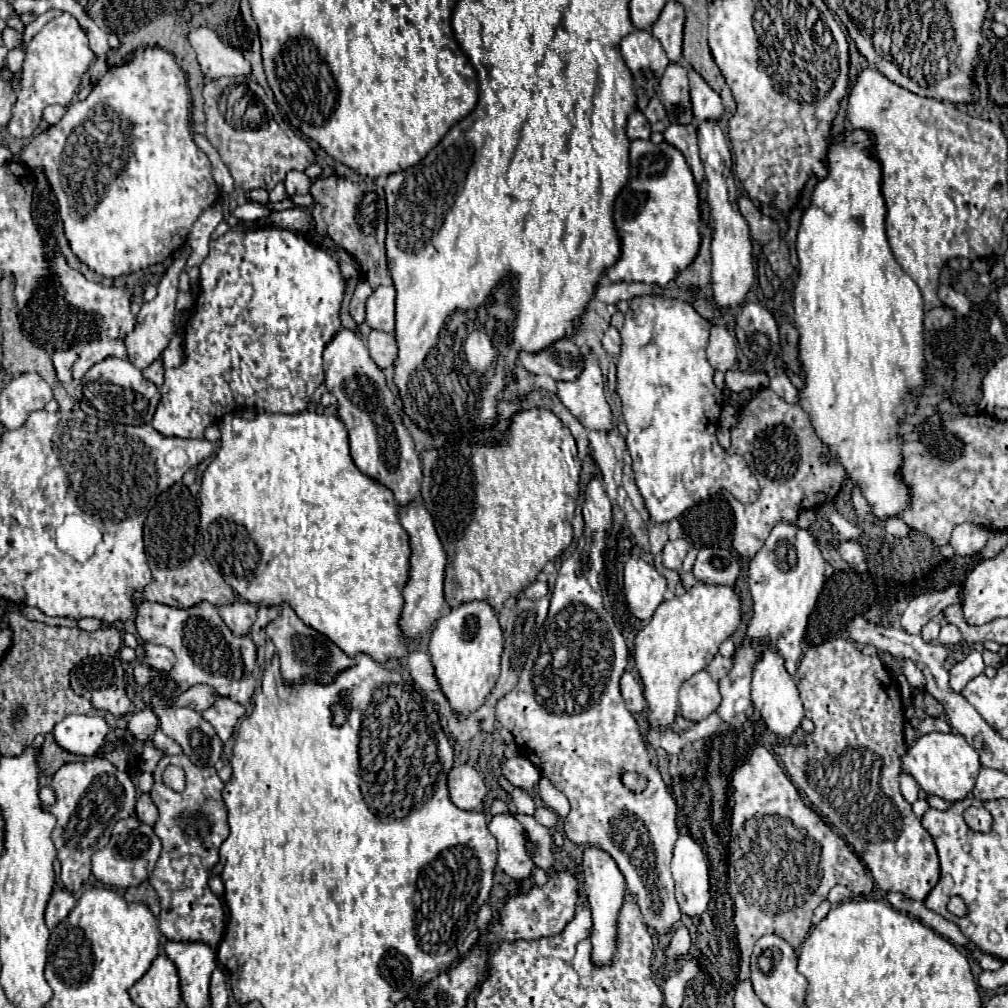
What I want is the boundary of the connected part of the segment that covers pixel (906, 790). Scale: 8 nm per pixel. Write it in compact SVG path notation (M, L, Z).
M901 773L901 793L907 799L907 803L915 803L917 795L919 795L919 785L915 783L915 779L911 775Z

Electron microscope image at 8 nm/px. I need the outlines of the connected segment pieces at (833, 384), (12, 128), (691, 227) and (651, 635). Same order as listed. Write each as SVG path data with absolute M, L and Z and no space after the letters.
M849 129L843 131L839 137L829 137L829 145L827 145L827 155L825 155L825 165L827 165L827 175L817 181L817 185L813 187L813 197L811 197L811 205L805 209L803 217L801 217L801 225L799 225L799 233L797 233L797 257L799 257L799 279L795 283L795 291L793 291L793 307L795 307L795 323L797 323L797 331L801 335L799 339L799 361L803 365L803 371L807 375L805 379L805 389L801 389L801 407L811 415L813 427L817 431L817 435L821 437L821 441L829 447L827 457L823 457L827 463L839 461L845 471L847 477L851 479L853 485L861 487L865 499L869 501L869 505L873 507L873 513L879 517L893 517L897 515L901 509L907 507L909 503L909 489L907 485L901 483L899 471L901 471L901 439L899 439L899 427L901 427L901 417L907 413L913 413L917 409L917 403L911 395L911 389L919 387L925 383L925 357L923 357L923 297L921 297L921 289L917 287L917 283L899 267L899 263L893 257L893 251L889 247L887 235L885 235L885 215L887 215L887 207L885 207L885 199L881 193L881 163L875 159L873 155L873 135L867 129Z
M63 13L61 17L51 19L45 23L45 27L29 41L25 49L25 61L19 73L19 81L11 79L11 87L17 93L17 101L13 105L13 115L9 119L9 133L19 139L31 137L41 121L43 109L47 105L69 105L75 99L77 87L89 69L91 61L95 59L95 53L89 47L85 31L79 27L77 19L69 13Z
M631 141L629 155L631 155L631 177L615 201L615 225L621 237L621 257L607 271L607 277L615 283L641 281L641 283L657 283L665 287L669 281L673 281L679 275L679 271L683 271L695 259L699 251L701 215L699 215L697 185L693 181L693 173L683 153L671 147L667 141L663 143Z
M699 583L681 597L663 601L651 621L635 637L635 663L643 681L647 701L647 723L651 729L667 731L679 711L677 691L685 679L703 671L717 655L719 645L733 635L741 621L741 601L735 589Z

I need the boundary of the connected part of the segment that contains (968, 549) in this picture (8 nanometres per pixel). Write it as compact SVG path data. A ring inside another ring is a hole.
M961 523L951 533L949 545L953 547L955 555L961 555L961 557L973 555L973 553L977 553L979 549L985 547L987 535L989 535L989 531L985 527L979 527L975 523Z

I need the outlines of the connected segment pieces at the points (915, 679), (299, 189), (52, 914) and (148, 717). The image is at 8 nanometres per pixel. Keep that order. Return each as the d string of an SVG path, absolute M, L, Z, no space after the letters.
M905 661L905 669L903 669L903 677L907 679L907 683L915 689L925 689L925 683L923 683L923 673L915 667L913 661Z
M289 171L285 177L285 189L289 195L307 195L311 179L301 171Z
M55 889L51 895L51 901L45 911L45 921L49 929L55 929L69 913L71 907L75 907L75 899L67 889Z
M151 707L143 709L143 711L137 711L133 713L133 717L129 719L129 725L127 725L127 731L131 735L135 735L137 739L143 739L147 741L159 727L159 721L157 721L157 715L153 713Z

